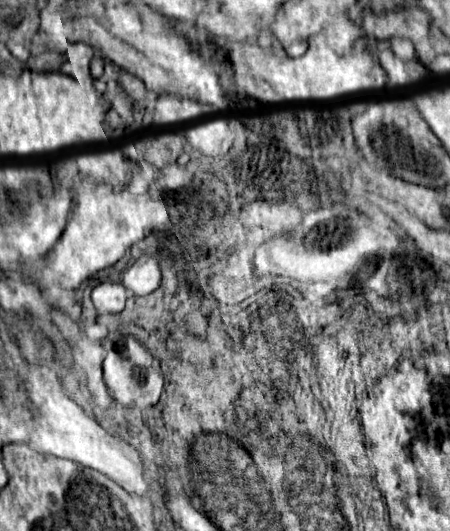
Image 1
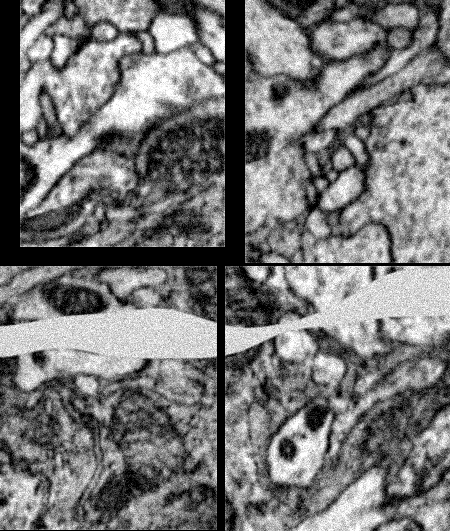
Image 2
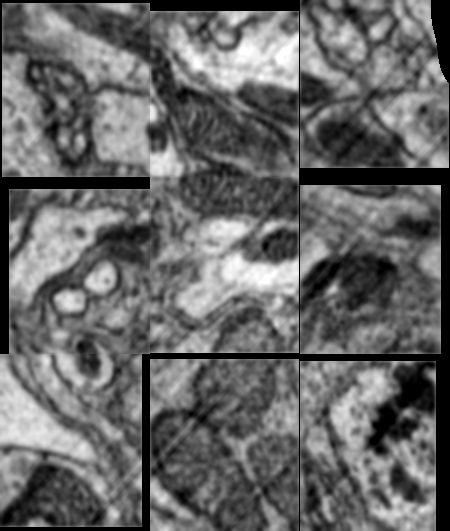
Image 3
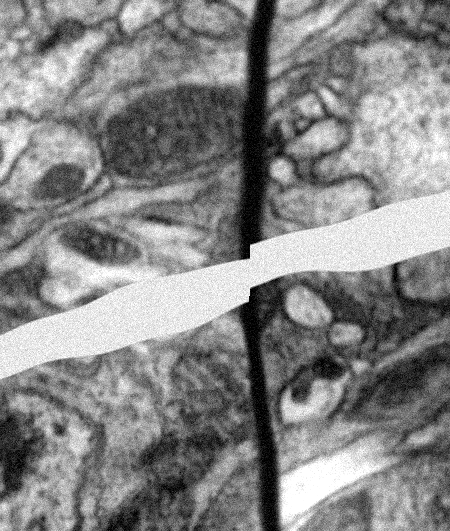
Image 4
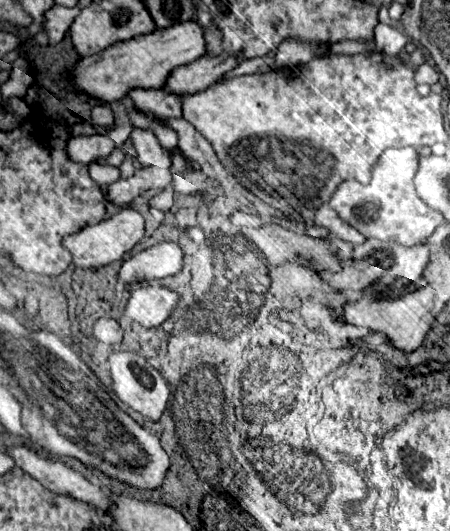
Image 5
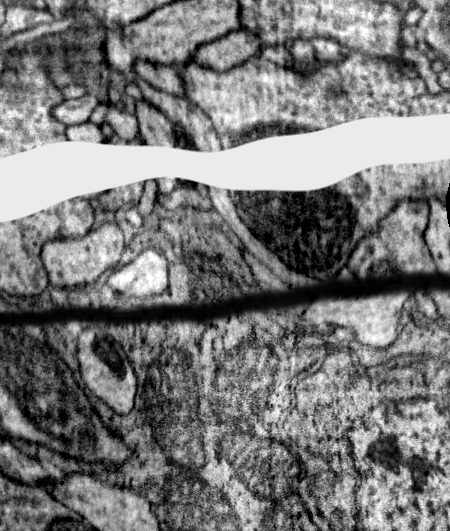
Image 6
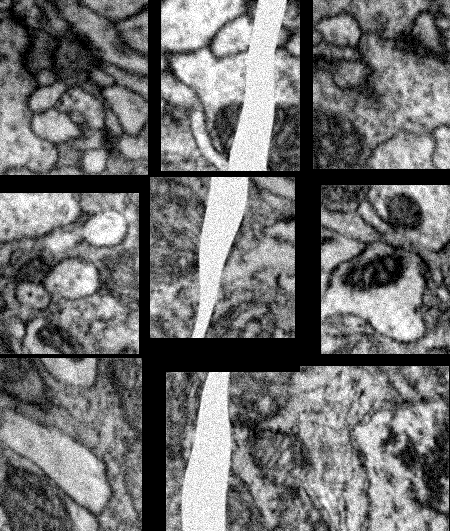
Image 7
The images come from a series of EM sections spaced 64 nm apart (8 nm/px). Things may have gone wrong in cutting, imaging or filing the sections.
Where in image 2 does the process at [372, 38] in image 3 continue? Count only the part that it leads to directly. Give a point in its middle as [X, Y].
[64, 48]

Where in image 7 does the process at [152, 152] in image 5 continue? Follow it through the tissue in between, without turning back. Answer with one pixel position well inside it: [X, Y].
[134, 112]

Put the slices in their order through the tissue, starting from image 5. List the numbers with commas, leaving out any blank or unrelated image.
5, 6, 7, 4, 2, 1, 3

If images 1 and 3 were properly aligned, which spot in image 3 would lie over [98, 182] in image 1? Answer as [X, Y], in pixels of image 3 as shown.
[48, 197]

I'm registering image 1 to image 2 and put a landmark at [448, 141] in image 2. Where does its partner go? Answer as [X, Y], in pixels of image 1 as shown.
[27, 134]

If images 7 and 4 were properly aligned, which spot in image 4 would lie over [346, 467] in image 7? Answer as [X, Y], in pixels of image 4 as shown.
[102, 463]

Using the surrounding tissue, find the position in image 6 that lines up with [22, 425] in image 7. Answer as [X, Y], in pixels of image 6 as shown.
[60, 469]

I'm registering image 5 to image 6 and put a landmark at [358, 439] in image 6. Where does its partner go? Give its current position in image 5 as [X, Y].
[390, 453]

